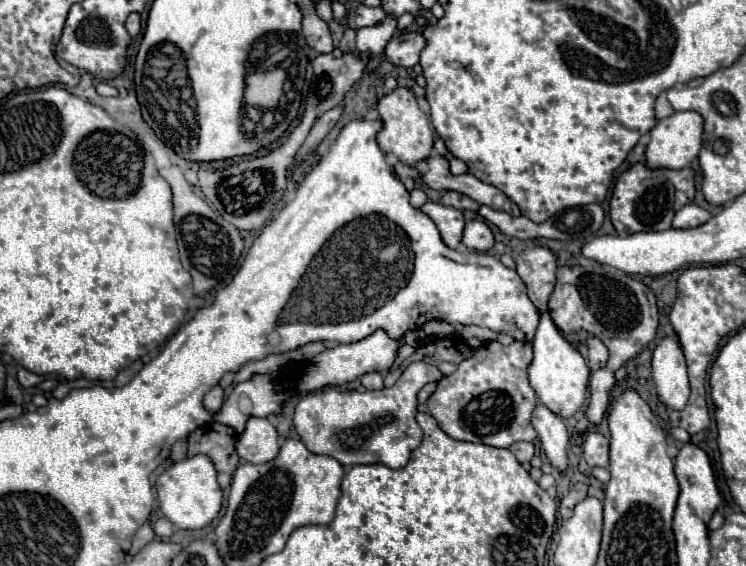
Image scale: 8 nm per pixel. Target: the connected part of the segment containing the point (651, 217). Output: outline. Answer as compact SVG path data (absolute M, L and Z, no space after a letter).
M636 162L630 170L626 170L614 184L612 200L610 200L610 220L620 236L636 234L636 232L662 232L668 230L674 218L674 212L678 212L682 206L692 204L696 196L696 172L686 166L684 170L670 170L670 168L656 168L650 170L644 162Z

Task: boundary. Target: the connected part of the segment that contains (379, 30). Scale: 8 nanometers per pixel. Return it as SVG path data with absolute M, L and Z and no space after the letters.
M388 14L380 24L356 30L356 48L368 56L380 56L386 42L396 34L396 18Z

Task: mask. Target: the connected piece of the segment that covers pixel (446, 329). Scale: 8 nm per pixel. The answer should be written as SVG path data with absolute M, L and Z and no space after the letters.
M430 320L422 326L422 332L428 336L428 338L442 338L446 334L456 334L456 328L444 320Z

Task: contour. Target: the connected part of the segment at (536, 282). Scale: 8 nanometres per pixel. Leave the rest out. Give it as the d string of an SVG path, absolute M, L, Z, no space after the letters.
M546 246L522 250L516 256L516 272L528 288L530 300L540 312L548 310L548 300L556 284L556 256Z

